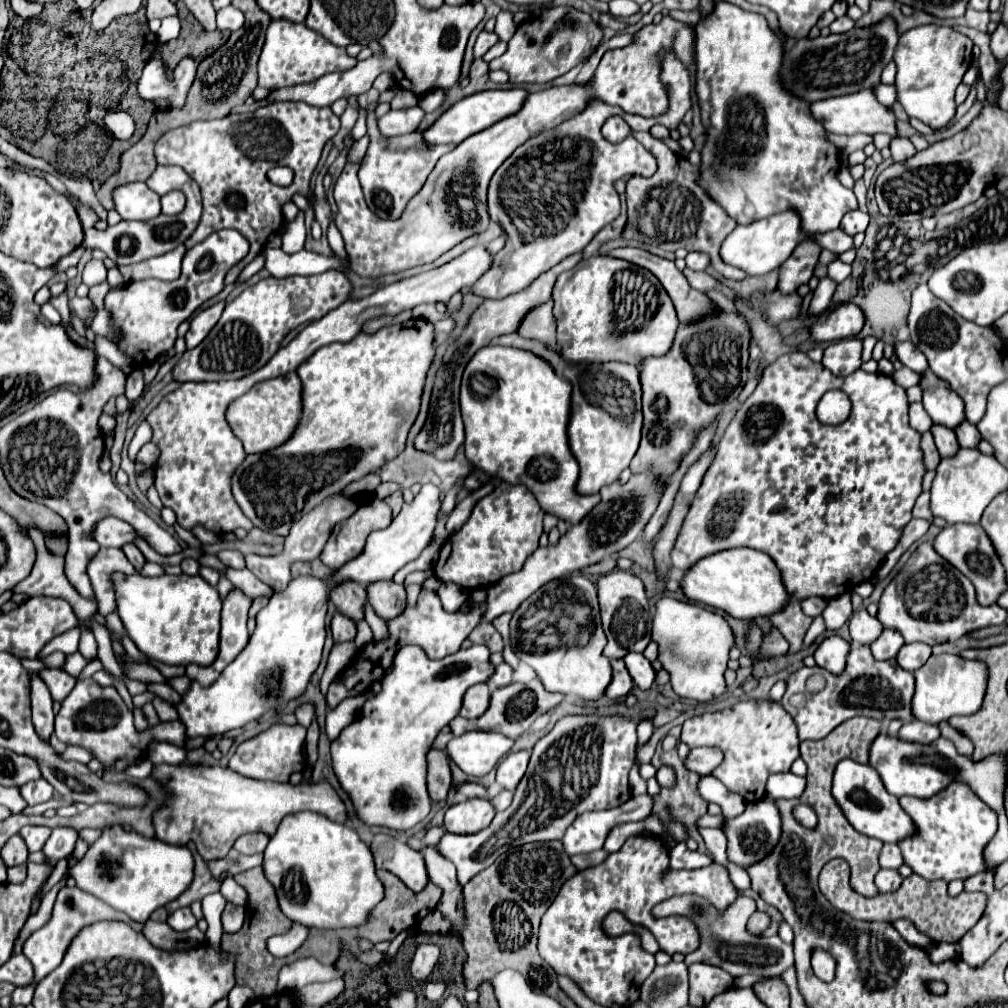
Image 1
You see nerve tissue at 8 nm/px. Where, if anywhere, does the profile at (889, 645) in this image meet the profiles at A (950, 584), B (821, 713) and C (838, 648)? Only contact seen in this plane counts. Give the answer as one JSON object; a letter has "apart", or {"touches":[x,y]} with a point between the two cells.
{"A":{"touches":[898,631]},"B":{"touches":[879,659]},"C":"apart"}

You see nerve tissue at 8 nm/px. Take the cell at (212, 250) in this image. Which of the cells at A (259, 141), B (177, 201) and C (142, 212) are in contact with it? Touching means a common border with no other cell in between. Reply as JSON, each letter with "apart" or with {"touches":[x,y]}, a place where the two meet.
{"A":{"touches":[227,228]},"B":"apart","C":"apart"}

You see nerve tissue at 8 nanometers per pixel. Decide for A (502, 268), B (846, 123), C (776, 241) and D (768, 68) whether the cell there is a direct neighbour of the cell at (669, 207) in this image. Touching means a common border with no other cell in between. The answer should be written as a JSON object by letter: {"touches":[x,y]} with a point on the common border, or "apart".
{"A":{"touches":[635,138]},"B":"apart","C":{"touches":[727,263]},"D":{"touches":[712,199]}}

